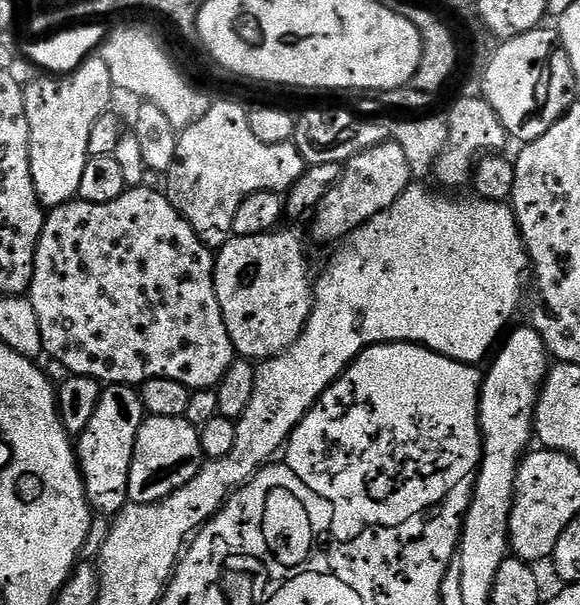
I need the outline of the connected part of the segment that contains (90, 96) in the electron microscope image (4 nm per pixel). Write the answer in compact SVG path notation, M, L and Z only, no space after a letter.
M101 56L86 58L68 74L44 73L23 86L25 116L29 116L29 156L33 172L33 188L44 208L54 208L72 201L81 188L81 175L89 157L89 132L93 124L112 109L111 94L116 93L113 76L109 76L109 64Z

